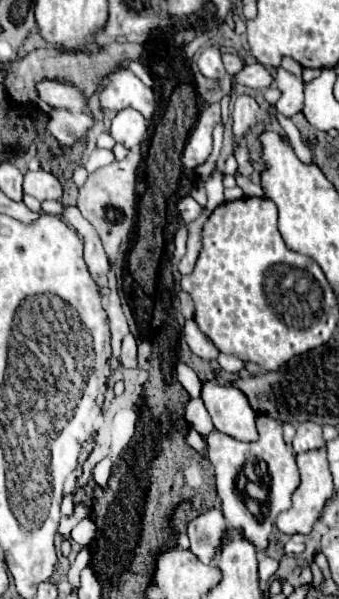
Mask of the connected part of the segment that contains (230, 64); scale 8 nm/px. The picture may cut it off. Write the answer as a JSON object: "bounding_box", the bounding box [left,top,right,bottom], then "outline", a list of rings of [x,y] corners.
{"bounding_box":[224,55,244,75],"outline":[[[224,55],[224,67],[226,67],[226,71],[230,73],[230,75],[236,75],[236,73],[240,73],[242,71],[242,67],[244,67],[244,63],[238,59],[238,55]]]}

